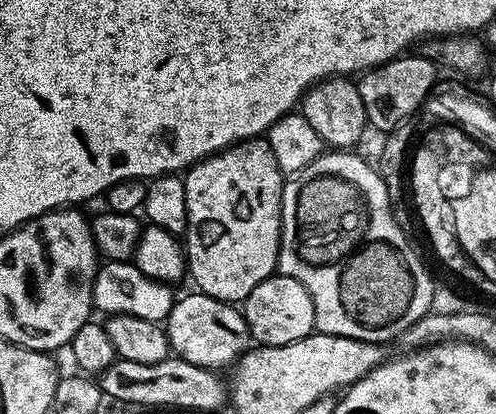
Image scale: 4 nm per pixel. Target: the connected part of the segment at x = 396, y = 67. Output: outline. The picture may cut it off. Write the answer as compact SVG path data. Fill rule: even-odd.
M409 52L390 62L384 62L374 70L366 70L360 75L357 87L359 96L363 96L363 108L370 127L380 132L388 132L396 126L408 123L409 117L417 109L426 105L427 99L434 93L433 85L437 82L439 67L430 58L417 52Z

